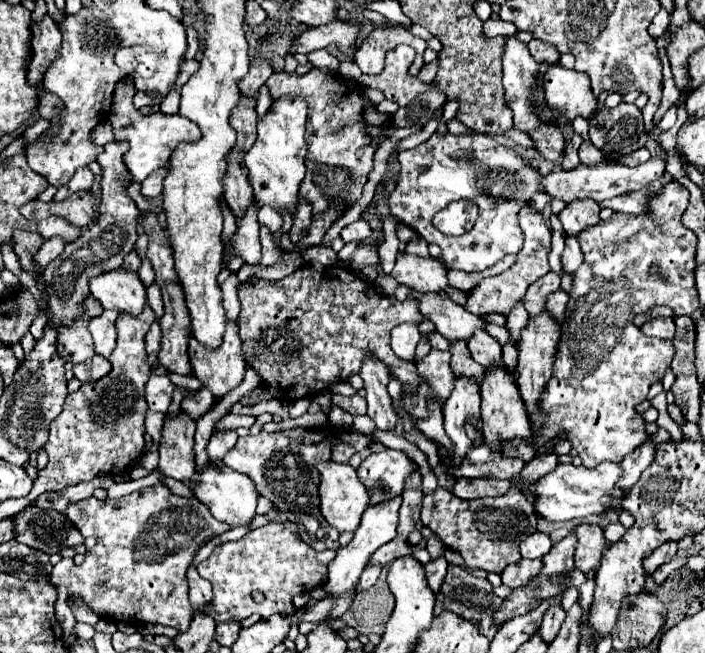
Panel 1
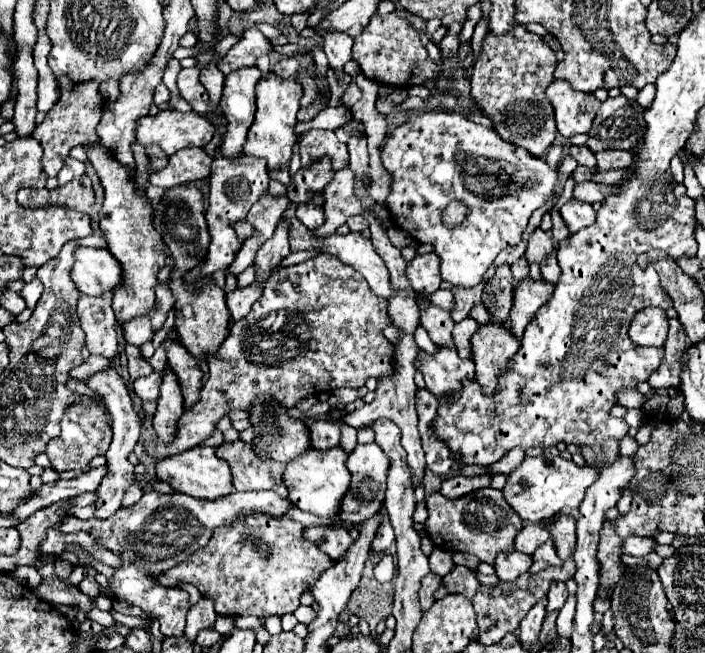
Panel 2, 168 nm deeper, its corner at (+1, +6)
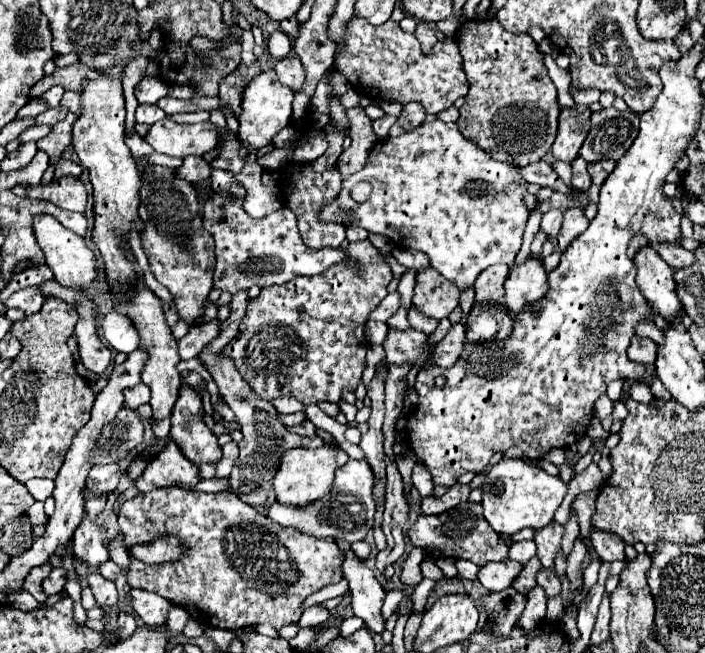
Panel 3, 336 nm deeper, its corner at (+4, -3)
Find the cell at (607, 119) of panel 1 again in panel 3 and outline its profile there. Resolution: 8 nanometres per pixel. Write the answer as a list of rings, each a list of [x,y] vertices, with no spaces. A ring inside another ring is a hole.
[[[615,107],[601,109],[591,115],[589,135],[579,151],[587,163],[601,159],[619,161],[627,147],[637,137],[639,117],[633,111],[617,111]]]

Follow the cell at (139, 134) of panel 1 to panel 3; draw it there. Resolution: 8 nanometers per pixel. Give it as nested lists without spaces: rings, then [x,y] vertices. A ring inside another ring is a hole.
[[[169,117],[151,125],[149,133],[143,137],[157,153],[185,159],[187,155],[205,155],[217,147],[217,131],[207,123],[179,125]]]

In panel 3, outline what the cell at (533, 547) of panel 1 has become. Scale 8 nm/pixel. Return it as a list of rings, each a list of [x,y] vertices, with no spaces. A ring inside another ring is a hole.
[[[517,541],[517,543],[511,543],[509,547],[509,559],[515,559],[521,565],[525,565],[535,555],[535,551],[537,551],[535,541]]]

